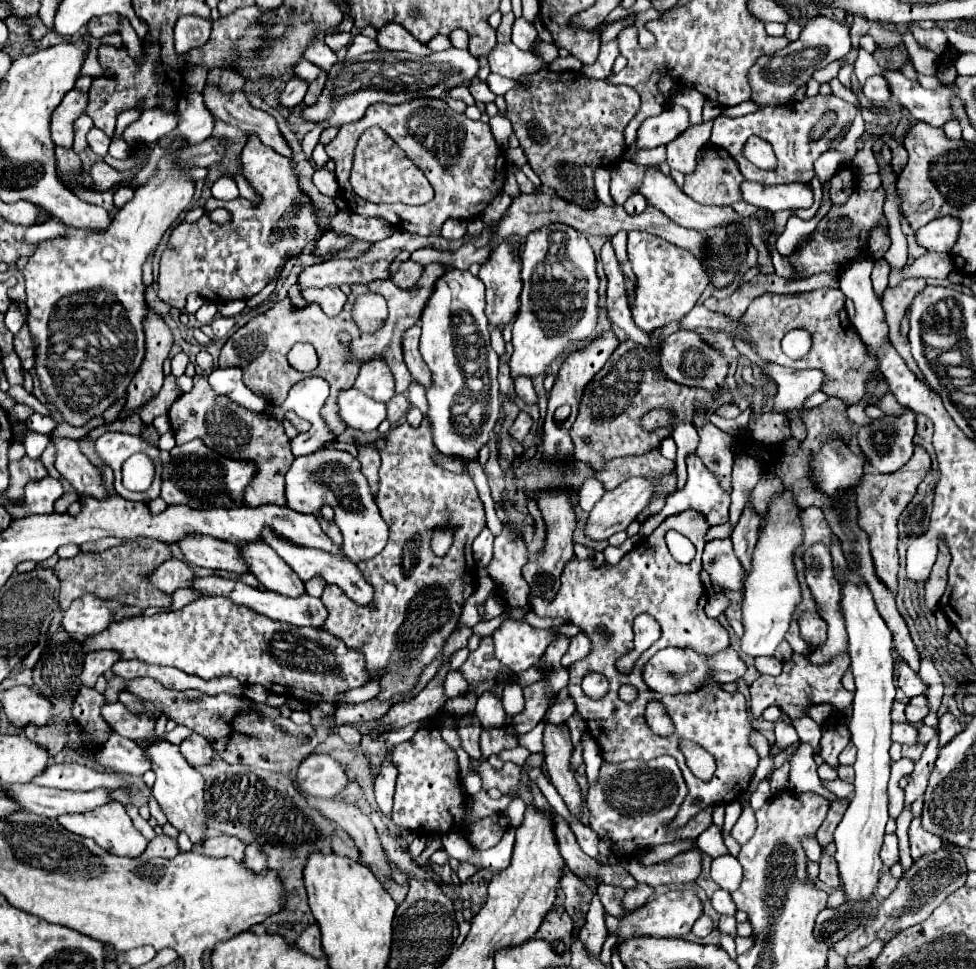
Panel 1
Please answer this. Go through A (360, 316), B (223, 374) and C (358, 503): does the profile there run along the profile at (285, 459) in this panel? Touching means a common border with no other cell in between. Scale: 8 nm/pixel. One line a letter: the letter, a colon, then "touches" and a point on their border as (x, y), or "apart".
A: apart
B: touches (230, 398)
C: touches (284, 481)

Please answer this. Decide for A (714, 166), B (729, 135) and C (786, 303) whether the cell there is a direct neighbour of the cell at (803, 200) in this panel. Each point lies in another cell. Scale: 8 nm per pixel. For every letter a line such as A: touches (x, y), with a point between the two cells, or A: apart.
A: touches (740, 188)
B: touches (777, 183)
C: apart

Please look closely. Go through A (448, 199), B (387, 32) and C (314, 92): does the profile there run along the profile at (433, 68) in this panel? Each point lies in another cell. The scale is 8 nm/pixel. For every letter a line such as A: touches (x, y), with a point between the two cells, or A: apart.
A: touches (390, 104)
B: touches (400, 49)
C: touches (320, 94)

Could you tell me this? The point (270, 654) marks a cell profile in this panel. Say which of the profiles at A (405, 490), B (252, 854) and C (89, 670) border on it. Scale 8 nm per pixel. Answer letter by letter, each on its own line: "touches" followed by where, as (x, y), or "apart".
A: touches (350, 649)
B: apart
C: touches (105, 649)

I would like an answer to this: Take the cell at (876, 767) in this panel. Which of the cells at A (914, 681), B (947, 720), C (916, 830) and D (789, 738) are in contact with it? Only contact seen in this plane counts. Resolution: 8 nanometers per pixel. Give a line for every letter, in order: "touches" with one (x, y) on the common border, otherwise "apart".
A: touches (895, 673)
B: apart
C: apart
D: apart

